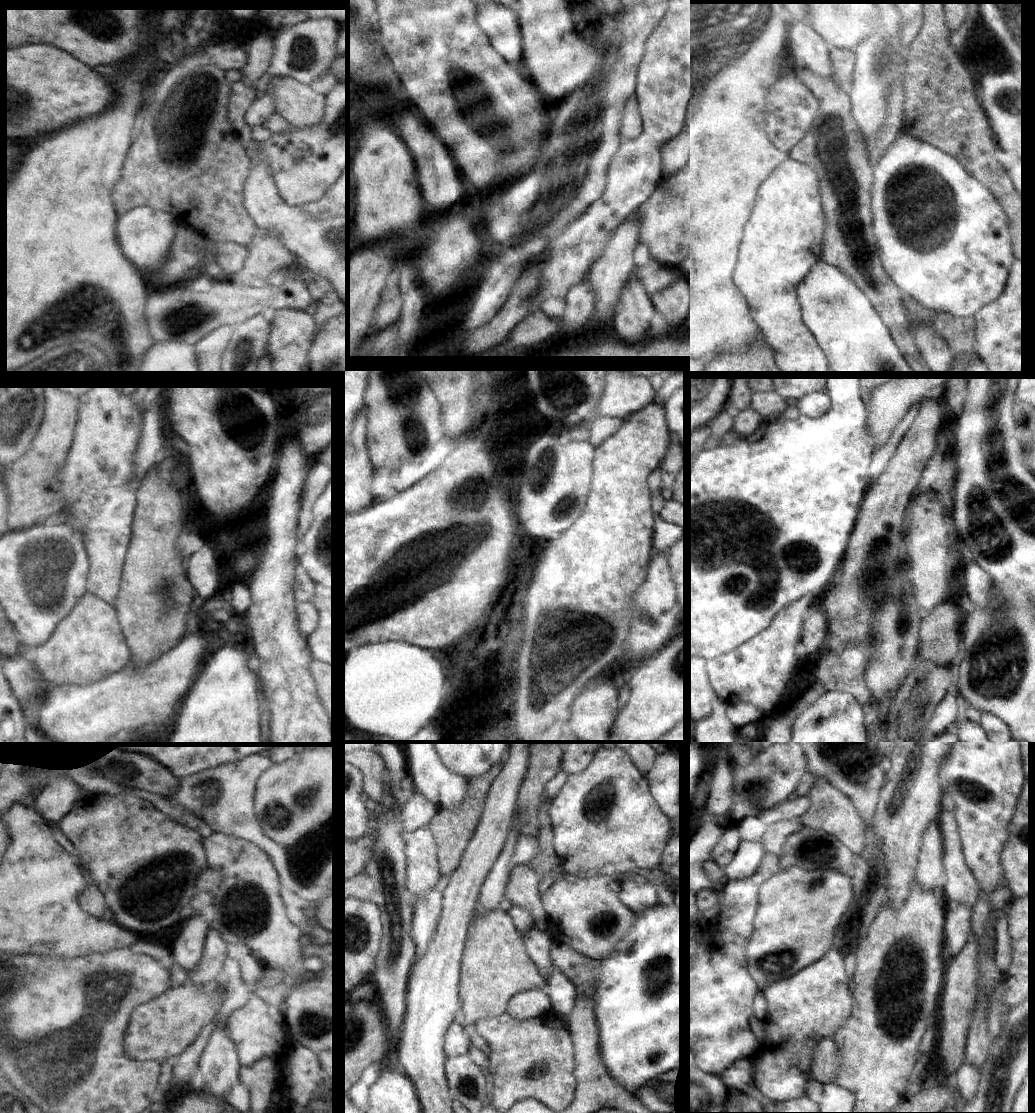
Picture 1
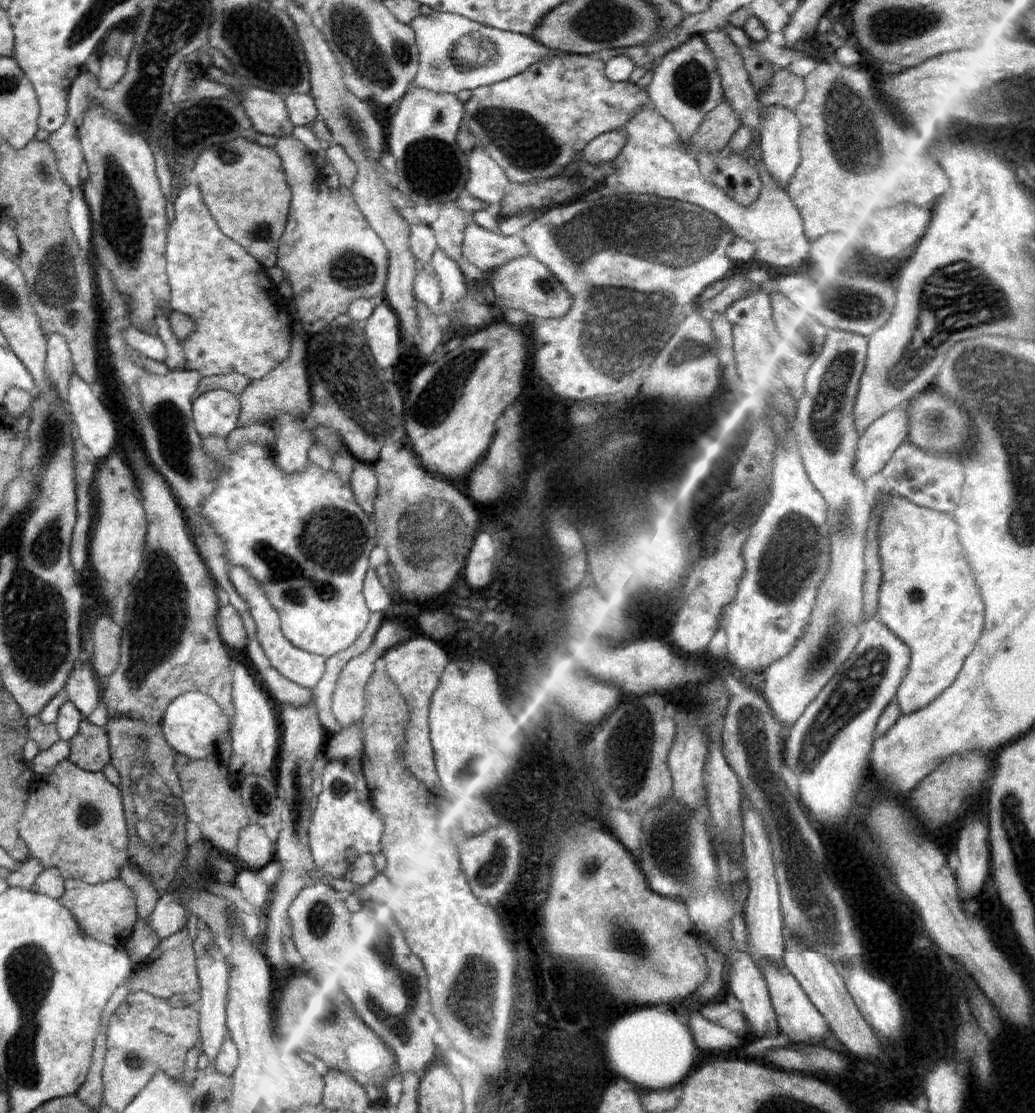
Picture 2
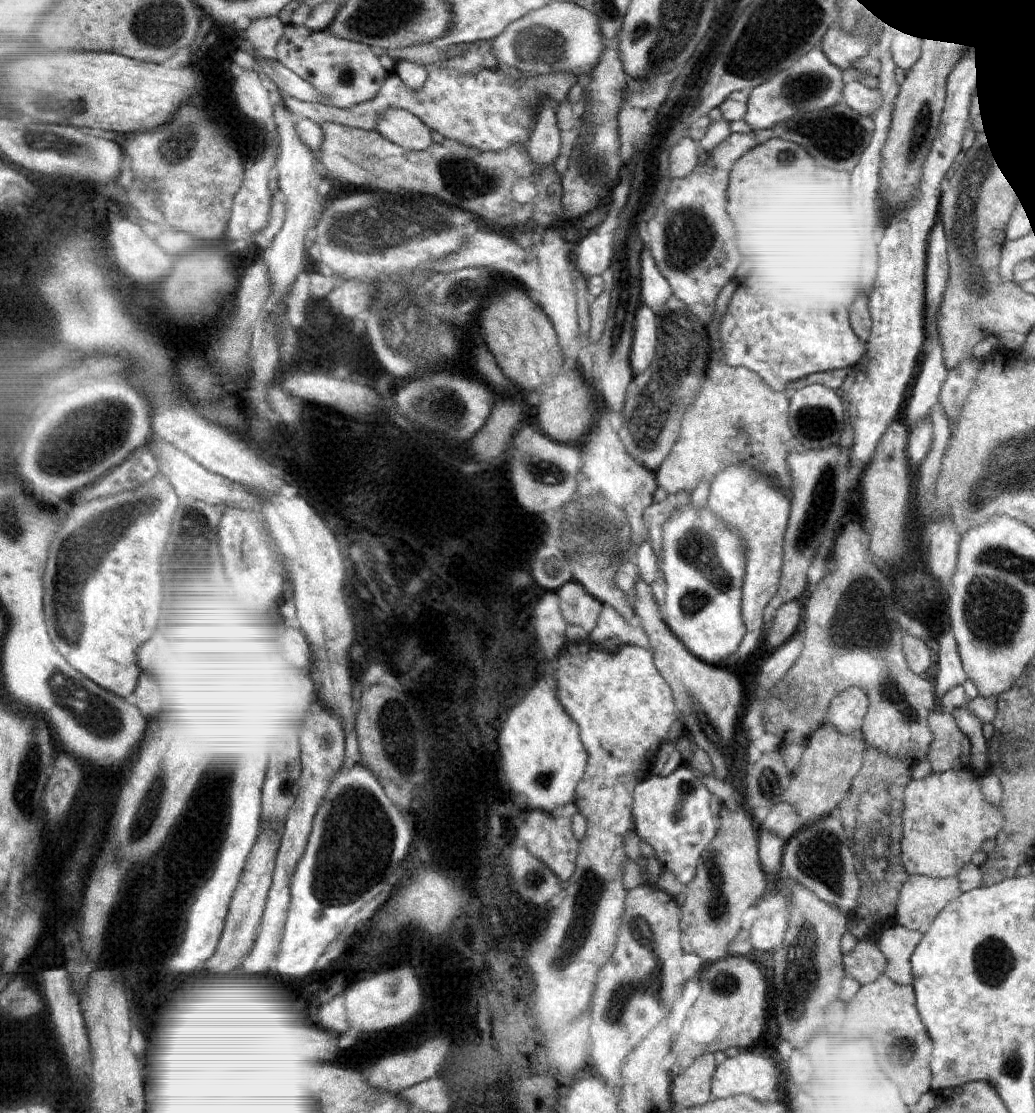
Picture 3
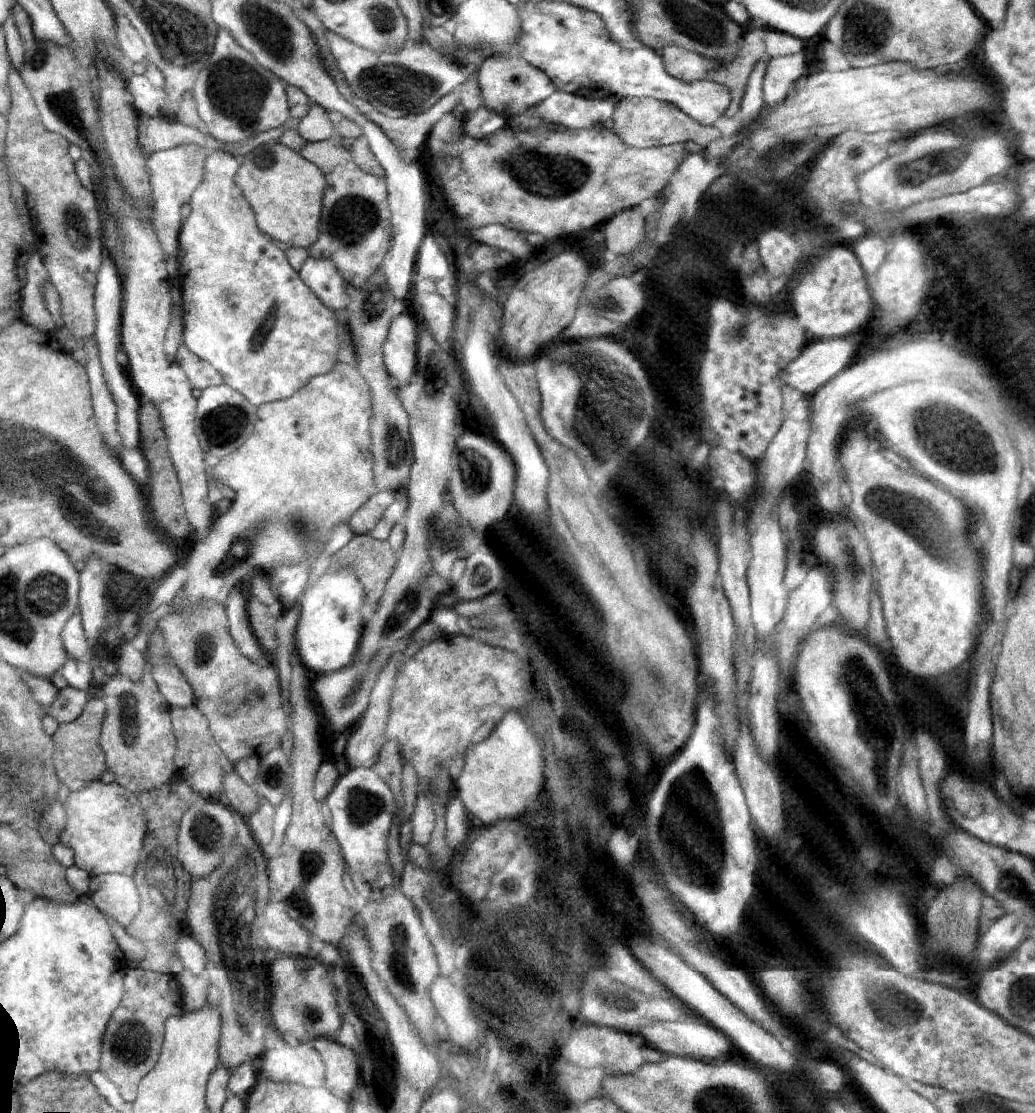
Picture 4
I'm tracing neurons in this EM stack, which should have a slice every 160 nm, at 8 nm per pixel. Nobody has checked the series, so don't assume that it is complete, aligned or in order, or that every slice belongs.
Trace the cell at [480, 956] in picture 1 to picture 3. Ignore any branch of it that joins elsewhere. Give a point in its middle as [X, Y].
[865, 963]

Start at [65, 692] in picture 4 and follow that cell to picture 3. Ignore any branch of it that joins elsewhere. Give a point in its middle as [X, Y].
[967, 723]

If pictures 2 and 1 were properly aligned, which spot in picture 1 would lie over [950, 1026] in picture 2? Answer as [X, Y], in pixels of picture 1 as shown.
[437, 273]

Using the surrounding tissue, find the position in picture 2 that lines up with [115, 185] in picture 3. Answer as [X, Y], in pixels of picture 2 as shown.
[921, 180]

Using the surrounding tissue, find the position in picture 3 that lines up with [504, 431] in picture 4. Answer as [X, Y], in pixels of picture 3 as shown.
[530, 431]

